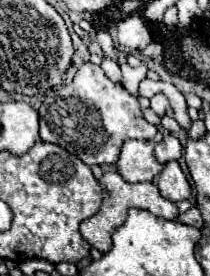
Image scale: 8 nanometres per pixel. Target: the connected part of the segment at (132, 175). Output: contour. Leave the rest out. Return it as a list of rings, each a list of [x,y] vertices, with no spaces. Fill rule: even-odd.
[[[126,141],[120,147],[120,155],[116,161],[116,169],[128,183],[140,183],[140,181],[152,181],[160,171],[162,163],[156,163],[152,151],[154,141]]]

